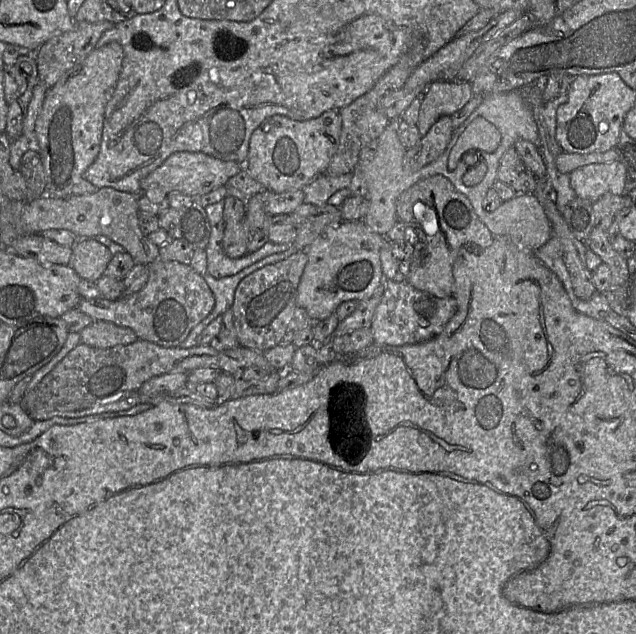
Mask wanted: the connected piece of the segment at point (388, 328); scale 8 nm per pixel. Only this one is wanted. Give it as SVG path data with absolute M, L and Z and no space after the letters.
M384 280L385 290L371 325L373 343L379 345L403 346L421 343L442 332L457 309L454 296L438 298L421 291L407 281Z

